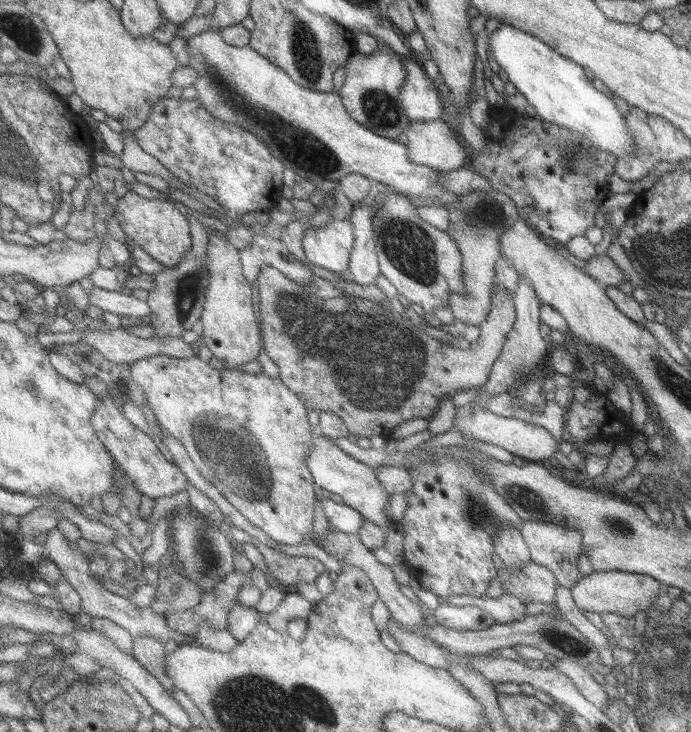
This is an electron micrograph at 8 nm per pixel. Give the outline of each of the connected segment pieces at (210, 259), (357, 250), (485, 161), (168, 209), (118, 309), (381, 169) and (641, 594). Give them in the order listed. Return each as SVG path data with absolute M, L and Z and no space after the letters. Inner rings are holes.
M209 227L207 235L209 242L205 264L211 271L211 280L200 319L203 328L201 334L212 356L225 363L227 368L237 369L242 364L257 360L263 348L262 328L253 305L254 286L243 276L239 250L224 238L224 232Z
M379 197L370 206L354 206L351 215L356 242L348 271L351 273L351 281L366 287L376 284L375 280L381 276L372 222L378 200Z
M509 105L490 106L487 114L488 121L481 129L485 145L483 149L470 152L468 167L491 180L491 189L505 194L516 207L518 218L530 224L546 241L564 246L571 238L583 236L589 227L594 226L598 206L607 196L607 177L614 174L615 158L593 146L585 136L549 124L537 116L522 116Z
M130 190L120 198L115 211L115 218L127 239L166 267L181 264L181 261L185 260L184 256L190 252L192 239L189 218L177 208L176 204L167 199L149 200Z
M94 287L87 295L89 304L97 306L103 311L115 314L119 317L129 317L131 321L150 316L150 307L143 300L137 300L128 291L111 292Z
M221 29L205 30L187 39L191 64L199 74L193 84L197 90L196 98L212 111L217 118L235 123L256 134L272 150L275 158L285 163L298 179L311 180L314 184L323 181L341 181L349 174L361 174L373 182L380 182L398 195L418 200L432 200L433 207L444 207L451 210L457 207L460 196L446 190L442 184L442 172L432 167L420 166L420 163L409 159L409 147L385 138L369 127L363 126L349 114L344 100L338 92L311 90L295 82L288 71L271 62L269 58L249 45L233 46L225 42Z
M592 571L590 574L579 577L568 589L581 614L584 610L599 615L611 612L628 619L633 617L637 610L649 608L655 596L664 588L647 575L621 571Z

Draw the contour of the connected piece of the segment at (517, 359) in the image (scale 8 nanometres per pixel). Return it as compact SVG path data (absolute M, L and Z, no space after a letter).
M517 278L517 286L511 298L514 304L516 314L516 322L512 326L511 332L507 333L507 340L504 342L503 349L500 351L500 356L497 357L495 364L492 366L491 372L488 374L488 380L476 389L475 399L469 404L472 409L485 409L485 400L489 400L495 394L506 392L517 382L517 376L525 377L527 372L531 372L536 365L541 362L541 359L546 354L545 342L539 334L539 306L533 292L533 286L529 286L527 280Z

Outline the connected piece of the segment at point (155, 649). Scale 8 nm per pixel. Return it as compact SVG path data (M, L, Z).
M138 637L133 641L134 658L172 694L174 685L166 668L167 650L164 644L150 637Z

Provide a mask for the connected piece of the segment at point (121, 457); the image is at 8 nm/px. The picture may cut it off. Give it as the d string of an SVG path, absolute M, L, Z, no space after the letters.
M101 397L101 402L97 405L96 412L93 413L92 423L105 449L110 452L114 462L117 463L119 471L143 495L156 499L187 490L187 486L190 485L187 476L181 472L180 468L177 468L175 463L171 463L163 455L153 436L147 436L145 432L127 420L123 411L117 408L114 398Z

